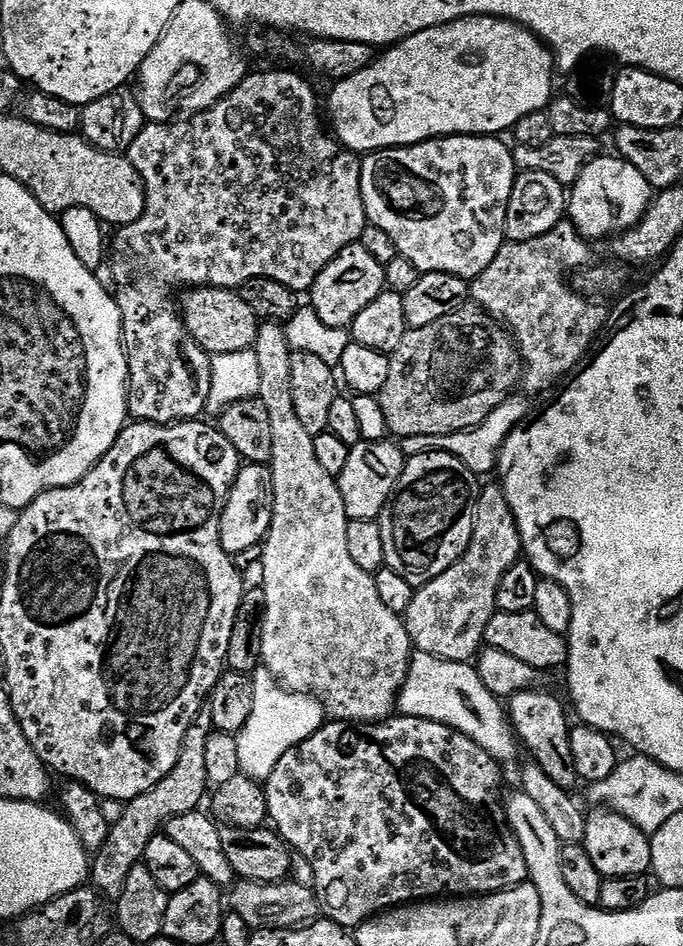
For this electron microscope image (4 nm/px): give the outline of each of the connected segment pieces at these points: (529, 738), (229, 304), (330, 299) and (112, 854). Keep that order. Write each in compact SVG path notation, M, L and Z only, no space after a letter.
M539 687L528 688L524 692L514 694L506 704L506 715L512 725L513 733L518 734L521 745L528 747L531 759L539 765L550 779L558 782L558 786L572 790L575 784L581 783L580 775L574 766L574 753L570 751L570 734L572 728L568 724L569 709L556 696L548 692L540 692Z
M193 288L179 297L180 319L186 330L202 346L202 350L212 356L249 351L258 338L262 321L246 306L239 291L230 288Z
M357 242L339 252L334 262L318 274L310 289L310 307L326 326L348 330L354 318L358 318L358 314L362 314L362 310L366 310L366 306L370 306L370 302L374 302L374 298L378 298L385 288L384 265L374 262L374 258Z
M205 707L194 718L190 730L186 730L186 738L182 738L182 750L178 754L178 762L174 762L174 770L170 770L170 774L166 778L162 778L162 782L158 782L158 786L146 790L146 794L124 804L122 818L118 818L118 822L111 824L112 829L102 846L102 850L95 853L90 864L91 887L95 888L101 896L112 902L118 899L122 894L122 886L126 886L126 874L130 874L130 870L134 870L134 866L143 861L146 846L150 846L150 838L161 835L164 825L169 824L174 818L195 812L203 805L200 804L203 800L205 803L210 792L206 778L206 738L210 738L213 730L210 710Z

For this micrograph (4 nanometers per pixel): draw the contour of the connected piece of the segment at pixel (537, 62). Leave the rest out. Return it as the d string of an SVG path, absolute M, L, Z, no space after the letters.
M463 16L449 24L439 24L430 30L422 30L413 36L406 36L402 40L395 41L384 53L377 55L366 70L345 80L337 80L331 85L332 93L326 100L326 116L330 121L331 131L341 144L346 145L350 151L357 154L369 152L381 152L383 148L405 148L411 144L421 144L423 140L430 140L437 136L496 136L504 134L507 130L515 129L516 123L526 114L543 112L554 99L552 92L552 72L554 73L554 57L552 49L539 40L530 29L514 23L512 20L504 20L501 16Z

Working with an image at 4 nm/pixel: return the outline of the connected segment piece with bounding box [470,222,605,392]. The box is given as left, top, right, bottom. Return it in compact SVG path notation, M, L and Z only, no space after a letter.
M561 222L554 226L554 230L538 238L530 238L526 242L513 240L504 243L494 262L490 262L490 266L486 266L486 270L482 270L482 274L471 281L471 299L493 320L505 325L512 339L516 341L524 367L522 388L528 392L544 392L555 380L563 381L569 374L575 373L581 361L589 355L588 347L597 343L596 335L604 328L605 305L579 296L570 283L573 274L593 263L592 248L593 245L581 236L573 224Z

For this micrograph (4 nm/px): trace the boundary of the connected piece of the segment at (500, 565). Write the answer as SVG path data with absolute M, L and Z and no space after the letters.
M481 487L470 546L450 570L416 589L414 602L410 602L406 623L413 649L443 660L471 661L481 651L486 626L498 611L498 586L506 570L518 563L521 556L520 527L504 497L503 487Z

